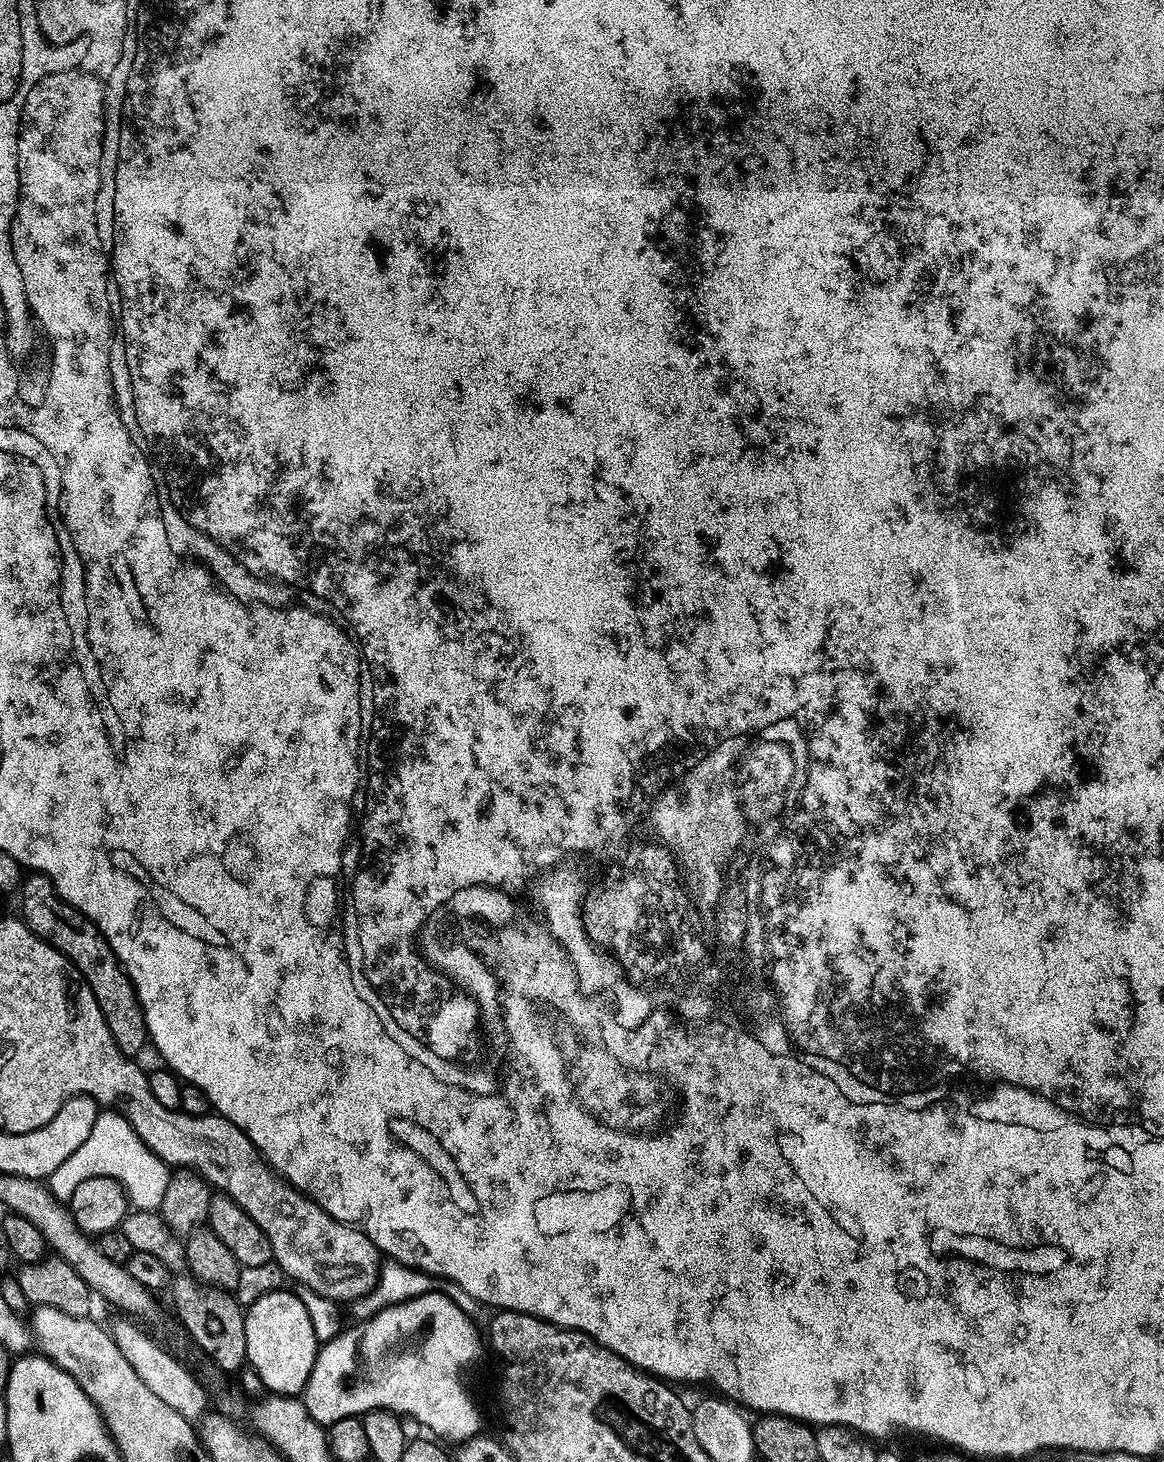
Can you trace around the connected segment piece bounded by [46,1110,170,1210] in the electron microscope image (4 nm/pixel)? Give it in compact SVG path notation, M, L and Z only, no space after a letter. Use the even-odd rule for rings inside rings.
M104 1110L97 1115L90 1138L86 1138L86 1142L82 1142L82 1146L78 1146L78 1150L74 1150L74 1154L70 1154L70 1158L66 1158L66 1162L62 1162L62 1166L58 1166L58 1170L47 1177L46 1187L57 1200L68 1202L81 1182L95 1176L114 1178L120 1183L133 1209L156 1210L166 1194L170 1168L144 1145L134 1126L130 1126L130 1122L119 1111Z

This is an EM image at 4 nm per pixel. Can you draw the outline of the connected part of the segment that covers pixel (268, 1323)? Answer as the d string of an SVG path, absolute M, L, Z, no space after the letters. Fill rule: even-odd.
M295 1291L271 1292L258 1298L258 1302L247 1305L244 1325L247 1363L257 1372L265 1389L278 1396L296 1396L303 1393L311 1368L315 1364L318 1341L314 1326L310 1326L310 1314L306 1314L306 1306L302 1306Z

